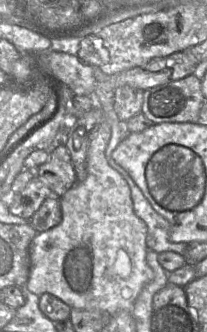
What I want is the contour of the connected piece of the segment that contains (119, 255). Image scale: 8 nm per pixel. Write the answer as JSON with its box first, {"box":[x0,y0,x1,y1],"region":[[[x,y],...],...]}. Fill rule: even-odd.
{"box":[27,67,154,314],"region":[[[93,67],[96,86],[93,92],[95,105],[103,112],[102,122],[91,141],[86,158],[86,178],[78,181],[60,198],[62,221],[52,229],[37,233],[30,244],[30,273],[27,288],[39,297],[49,293],[71,308],[105,311],[116,314],[131,310],[142,288],[154,278],[154,272],[146,262],[146,224],[135,214],[131,190],[121,174],[112,168],[105,156],[111,136],[111,124],[118,119],[114,111],[114,91],[111,75]]]}

